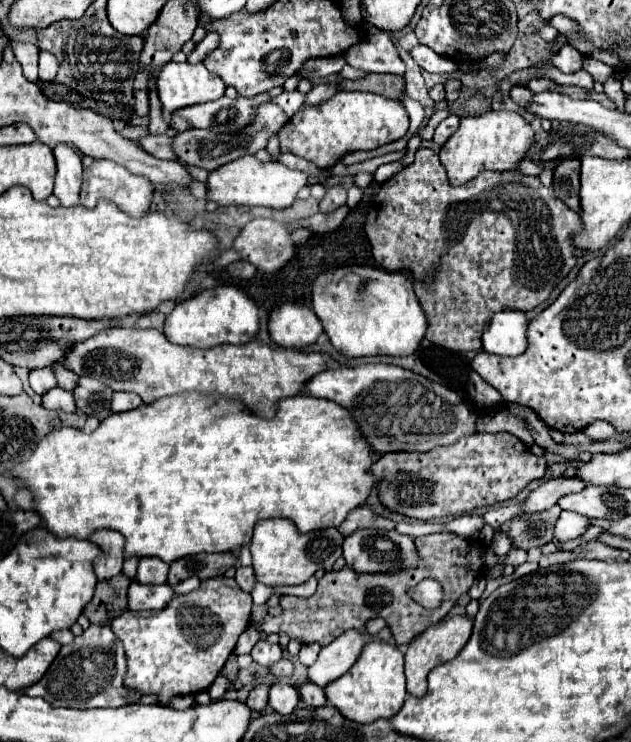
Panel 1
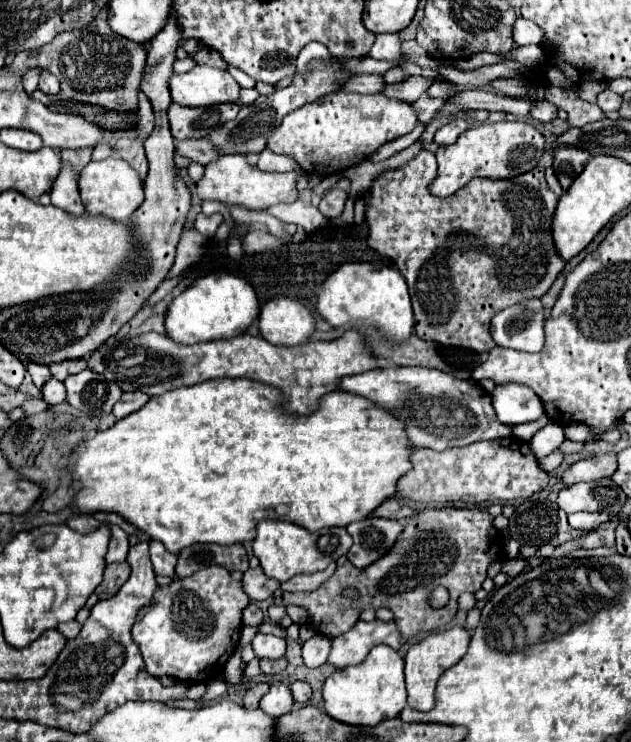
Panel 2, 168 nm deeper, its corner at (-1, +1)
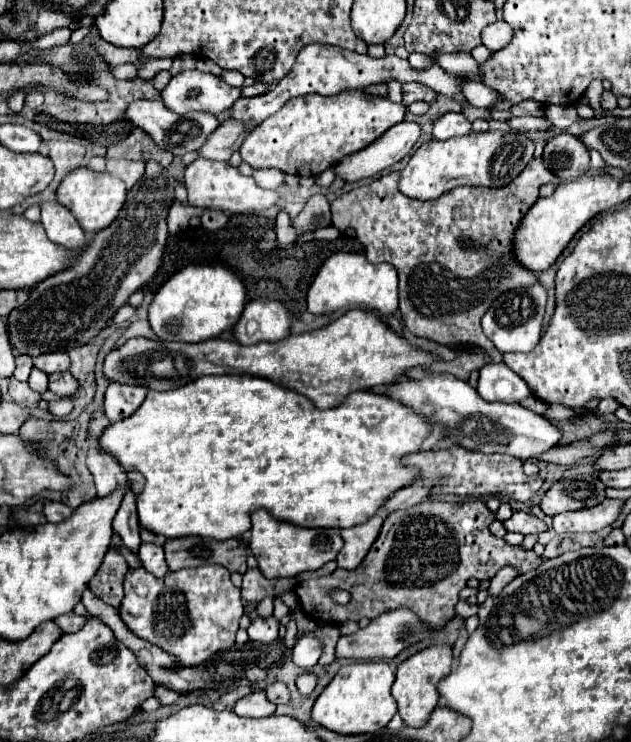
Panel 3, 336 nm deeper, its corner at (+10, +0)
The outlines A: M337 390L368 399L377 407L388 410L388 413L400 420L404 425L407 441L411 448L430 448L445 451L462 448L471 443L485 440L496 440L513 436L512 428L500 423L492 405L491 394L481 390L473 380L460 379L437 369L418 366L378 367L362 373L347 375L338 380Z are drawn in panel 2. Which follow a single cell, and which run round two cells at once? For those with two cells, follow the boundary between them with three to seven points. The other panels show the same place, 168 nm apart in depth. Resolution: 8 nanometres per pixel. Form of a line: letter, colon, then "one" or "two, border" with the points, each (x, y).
A: one

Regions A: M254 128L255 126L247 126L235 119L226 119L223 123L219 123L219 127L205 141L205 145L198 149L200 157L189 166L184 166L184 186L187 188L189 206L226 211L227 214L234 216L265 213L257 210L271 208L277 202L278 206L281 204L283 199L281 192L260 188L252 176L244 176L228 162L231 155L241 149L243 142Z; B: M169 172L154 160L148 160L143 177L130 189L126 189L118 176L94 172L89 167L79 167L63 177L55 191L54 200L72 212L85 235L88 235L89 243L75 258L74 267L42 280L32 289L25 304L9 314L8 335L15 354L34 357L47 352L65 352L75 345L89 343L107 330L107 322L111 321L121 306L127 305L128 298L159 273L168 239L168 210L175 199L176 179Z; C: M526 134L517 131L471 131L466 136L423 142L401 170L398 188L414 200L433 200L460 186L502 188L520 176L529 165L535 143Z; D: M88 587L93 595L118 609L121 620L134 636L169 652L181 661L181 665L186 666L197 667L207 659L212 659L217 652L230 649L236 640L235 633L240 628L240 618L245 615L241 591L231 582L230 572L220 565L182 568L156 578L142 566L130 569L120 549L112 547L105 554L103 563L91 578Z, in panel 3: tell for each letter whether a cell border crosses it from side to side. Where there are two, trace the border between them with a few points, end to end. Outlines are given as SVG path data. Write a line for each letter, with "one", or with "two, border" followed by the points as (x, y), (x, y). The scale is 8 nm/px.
A: two, border (200, 157), (214, 159), (227, 161)
B: two, border (128, 189), (125, 193), (124, 203), (111, 223), (89, 238)
C: one
D: two, border (129, 568), (123, 576), (123, 596), (118, 609)

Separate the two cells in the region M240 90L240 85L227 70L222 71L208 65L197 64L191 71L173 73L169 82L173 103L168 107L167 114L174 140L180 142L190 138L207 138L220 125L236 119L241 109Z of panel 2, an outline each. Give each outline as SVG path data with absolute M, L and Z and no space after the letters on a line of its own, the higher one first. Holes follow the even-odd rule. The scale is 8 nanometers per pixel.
M201 64L185 73L173 73L169 82L172 102L184 107L239 103L240 90L227 70Z
M172 103L168 107L170 130L175 141L207 138L216 128L236 119L239 103L222 103L209 107L184 107Z

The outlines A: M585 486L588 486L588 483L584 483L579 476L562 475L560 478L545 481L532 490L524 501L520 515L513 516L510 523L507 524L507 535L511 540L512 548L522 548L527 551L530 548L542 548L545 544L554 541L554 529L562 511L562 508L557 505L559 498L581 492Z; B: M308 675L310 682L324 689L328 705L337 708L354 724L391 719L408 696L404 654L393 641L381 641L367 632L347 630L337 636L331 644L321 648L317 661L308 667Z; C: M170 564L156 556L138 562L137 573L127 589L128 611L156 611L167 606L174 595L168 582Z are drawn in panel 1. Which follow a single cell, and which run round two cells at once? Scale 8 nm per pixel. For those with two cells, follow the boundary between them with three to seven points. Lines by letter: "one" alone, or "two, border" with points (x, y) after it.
A: two, border (556, 505), (538, 511), (520, 515)
B: two, border (376, 638), (360, 652), (357, 659), (344, 673), (330, 681), (324, 689)
C: two, border (134, 579), (142, 583), (166, 584)

